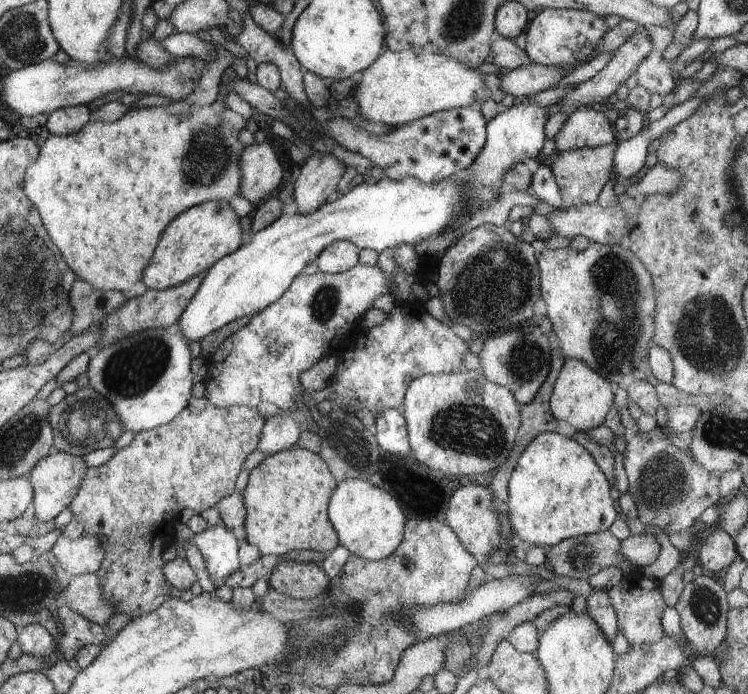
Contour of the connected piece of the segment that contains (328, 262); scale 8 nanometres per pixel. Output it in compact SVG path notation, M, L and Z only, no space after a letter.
M348 241L333 242L320 253L316 266L323 273L338 274L358 265L362 251L355 243Z

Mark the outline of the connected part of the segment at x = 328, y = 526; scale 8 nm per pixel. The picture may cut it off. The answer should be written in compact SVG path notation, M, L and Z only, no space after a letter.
M292 447L278 454L267 456L249 475L243 490L246 507L245 539L256 546L262 555L276 554L278 557L295 551L316 550L329 552L339 545L338 532L330 521L327 510L330 508L332 494L339 481L331 473L327 461L320 455L300 447Z

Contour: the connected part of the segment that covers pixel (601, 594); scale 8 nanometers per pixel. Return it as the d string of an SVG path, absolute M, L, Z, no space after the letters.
M597 590L586 599L587 613L600 625L600 630L608 637L608 642L614 642L614 638L618 634L618 623L616 612L612 608L610 596L607 590Z

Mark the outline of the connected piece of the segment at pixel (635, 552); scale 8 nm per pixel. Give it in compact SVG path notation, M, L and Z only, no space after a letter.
M630 535L621 543L620 552L622 552L622 556L628 562L632 562L637 571L656 560L661 549L661 544L655 535Z

